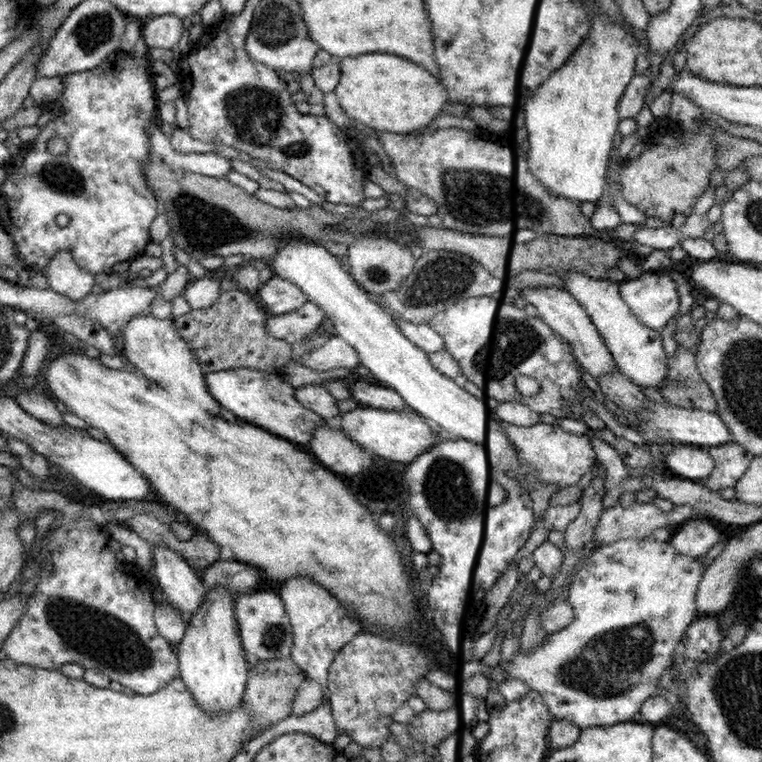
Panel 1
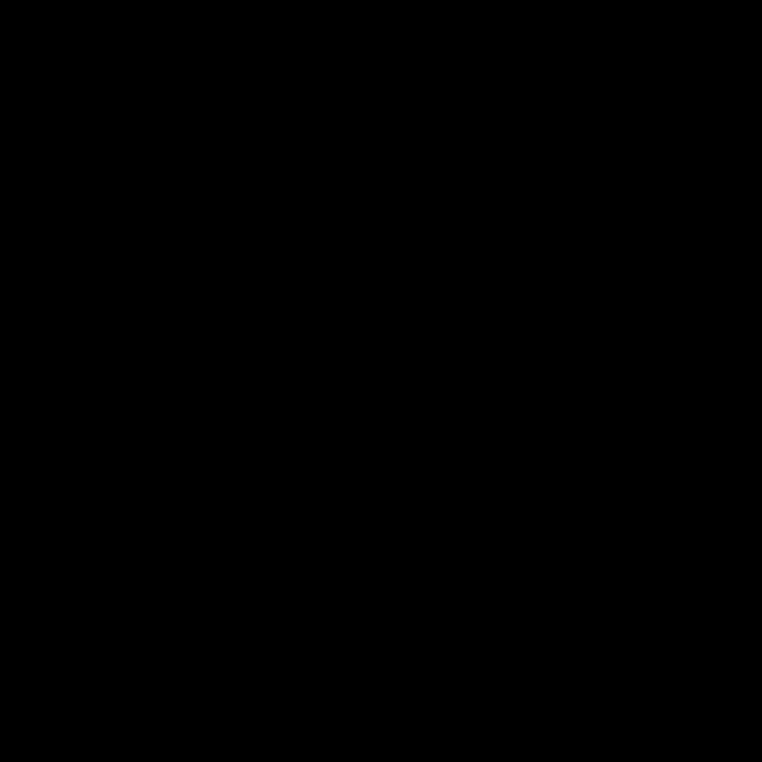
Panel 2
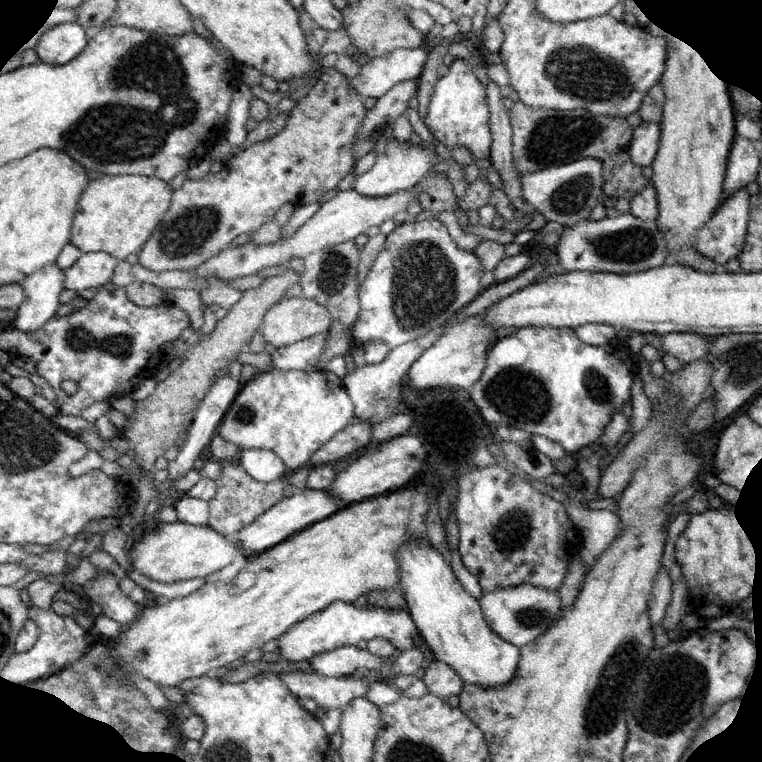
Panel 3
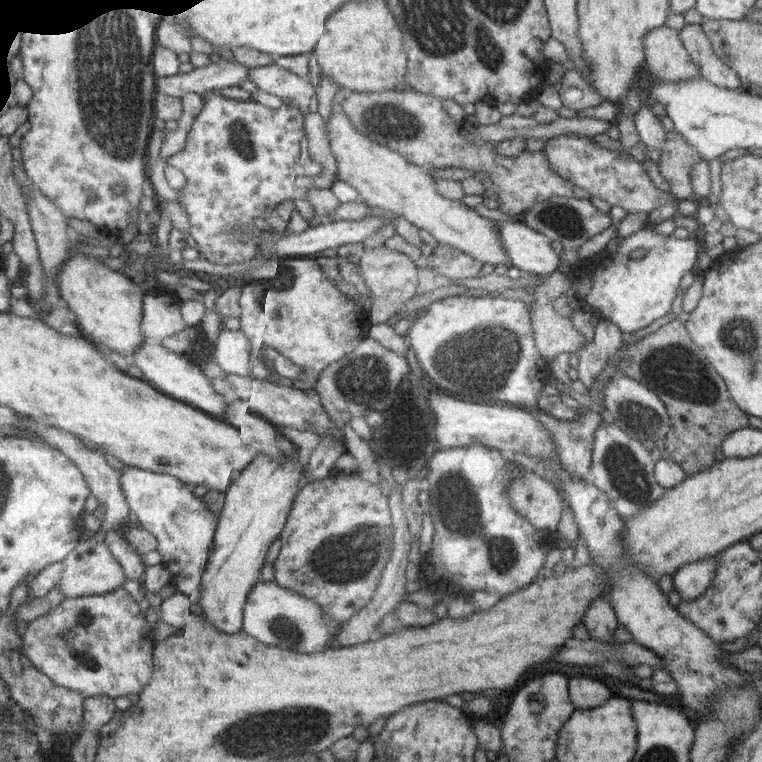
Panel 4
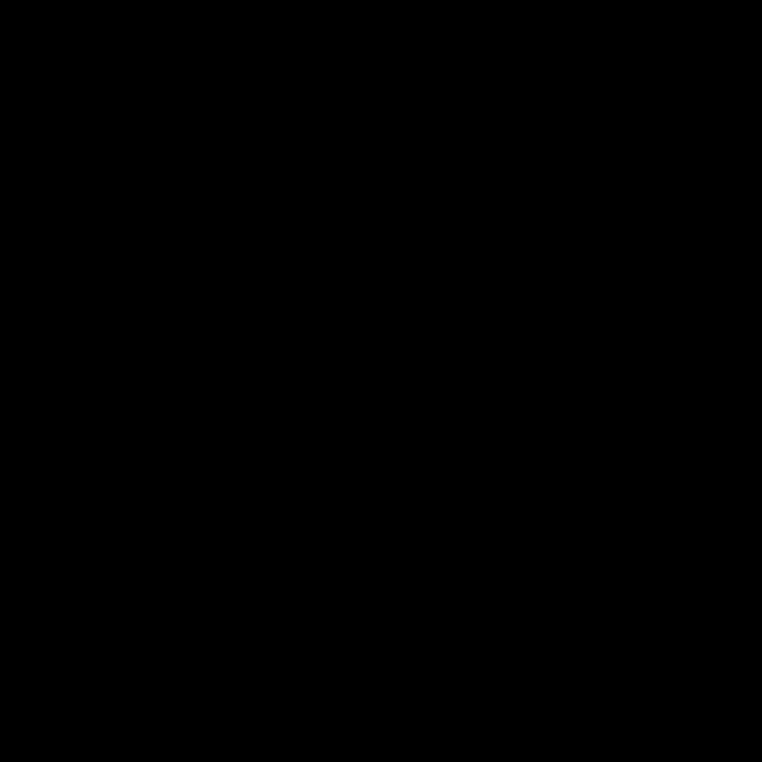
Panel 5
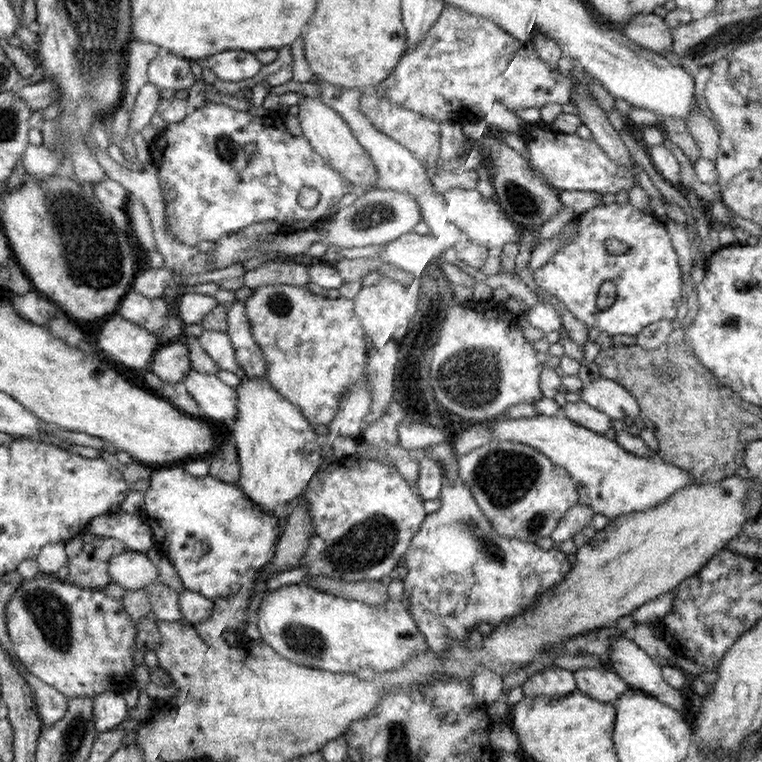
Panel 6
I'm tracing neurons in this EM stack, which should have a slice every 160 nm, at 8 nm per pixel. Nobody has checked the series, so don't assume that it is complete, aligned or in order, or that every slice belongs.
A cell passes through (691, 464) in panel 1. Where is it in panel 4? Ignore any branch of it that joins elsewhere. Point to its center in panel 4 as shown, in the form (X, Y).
(748, 443)

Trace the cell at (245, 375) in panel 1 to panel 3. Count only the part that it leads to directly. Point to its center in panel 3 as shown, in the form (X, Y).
(290, 515)

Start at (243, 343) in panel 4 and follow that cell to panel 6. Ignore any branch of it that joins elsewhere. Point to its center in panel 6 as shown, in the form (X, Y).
(219, 347)

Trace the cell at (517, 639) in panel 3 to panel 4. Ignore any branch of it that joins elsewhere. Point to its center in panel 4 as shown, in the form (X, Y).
(274, 616)

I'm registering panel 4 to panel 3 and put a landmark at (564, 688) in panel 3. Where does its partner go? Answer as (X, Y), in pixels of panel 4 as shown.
(238, 697)

